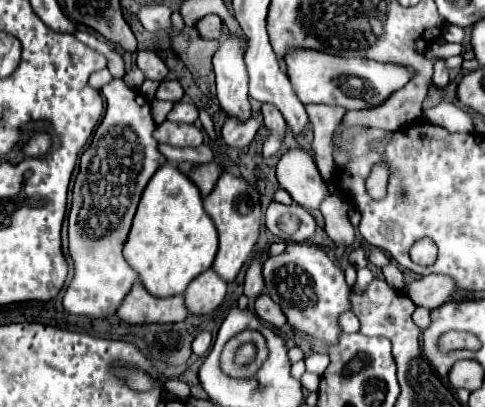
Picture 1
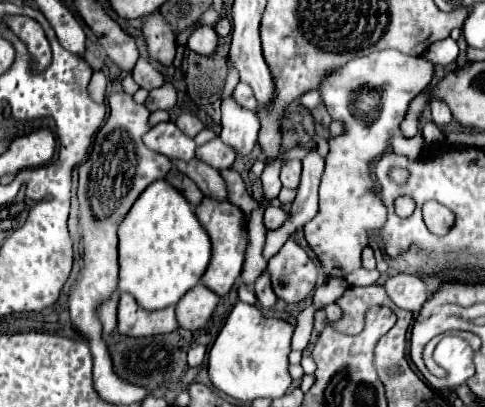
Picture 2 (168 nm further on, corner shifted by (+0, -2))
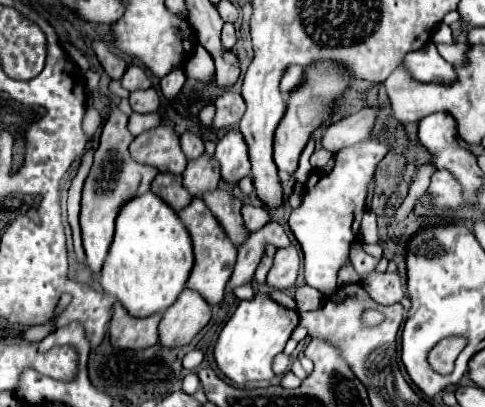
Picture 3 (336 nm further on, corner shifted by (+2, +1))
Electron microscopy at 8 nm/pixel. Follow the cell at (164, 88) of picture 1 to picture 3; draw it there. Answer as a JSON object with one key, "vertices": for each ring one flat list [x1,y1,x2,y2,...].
{"vertices":[[149,88,149,90,137,90,129,96,129,102,131,102,131,108,133,112,157,112,159,106,161,106,161,100,159,100,159,94,155,88]]}

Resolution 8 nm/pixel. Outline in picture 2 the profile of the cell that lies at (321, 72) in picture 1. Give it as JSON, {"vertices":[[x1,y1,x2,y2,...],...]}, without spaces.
{"vertices":[[385,49,353,59,323,79,319,87,321,99,333,121,343,123,343,135,329,141,331,151,319,187,319,213,305,223,303,235,327,277,331,277,331,273,345,277,349,271,357,269,361,265,361,249,367,245,367,233,381,229,387,219,387,209,373,189,373,161,389,149,407,153,411,161,415,161,419,153,423,155,423,135,407,139,399,125,411,99,425,91,433,73,435,65,425,57,411,57,395,49]]}

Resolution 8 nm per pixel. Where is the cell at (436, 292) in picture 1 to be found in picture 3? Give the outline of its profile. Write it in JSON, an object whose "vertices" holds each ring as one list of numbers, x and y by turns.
{"vertices":[[397,272,369,274,361,284,377,304,397,304,407,296,407,288]]}

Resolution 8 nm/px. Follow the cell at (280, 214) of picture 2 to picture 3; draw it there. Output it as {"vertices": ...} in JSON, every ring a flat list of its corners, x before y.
{"vertices":[[245,204,243,210,241,210,241,214,243,214,243,220,245,220,245,228,247,228,249,232,259,230,261,226,265,226,265,224,271,220,271,214,269,214,263,206]]}

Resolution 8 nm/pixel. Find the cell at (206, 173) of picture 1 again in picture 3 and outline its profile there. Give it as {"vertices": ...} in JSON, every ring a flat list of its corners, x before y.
{"vertices":[[163,172,153,180,151,192,161,196,177,212,183,210,185,206,189,206,189,202,193,200,193,196,189,196,189,192,185,192,185,186,181,184,181,176,173,176,169,172]]}

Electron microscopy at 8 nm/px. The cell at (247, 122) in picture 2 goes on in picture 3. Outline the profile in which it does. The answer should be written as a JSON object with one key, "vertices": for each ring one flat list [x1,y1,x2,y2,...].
{"vertices":[[229,130,219,142,215,150,215,158,221,164,221,176,229,184,237,184,251,172,247,144,239,130]]}

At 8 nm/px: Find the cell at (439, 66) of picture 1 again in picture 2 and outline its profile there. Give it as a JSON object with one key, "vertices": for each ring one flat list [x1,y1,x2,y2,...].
{"vertices":[[433,101,431,103,431,117,433,117,433,125,437,127,437,129,447,129,447,125,451,123,451,111,449,111,449,107,445,105,445,103,441,103,441,101]]}

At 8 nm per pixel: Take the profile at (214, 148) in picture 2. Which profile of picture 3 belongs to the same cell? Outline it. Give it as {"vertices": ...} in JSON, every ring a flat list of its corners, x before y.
{"vertices":[[201,154,197,160,189,160,183,172,183,186,193,196,201,196,203,192,217,188,219,182,221,182,221,168,217,164,217,158,209,154]]}

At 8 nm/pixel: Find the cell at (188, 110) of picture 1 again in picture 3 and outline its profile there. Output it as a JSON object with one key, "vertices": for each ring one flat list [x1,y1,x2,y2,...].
{"vertices":[[189,130,181,134,181,148,183,148,187,160,193,160,205,152,203,140,195,132,189,132]]}

